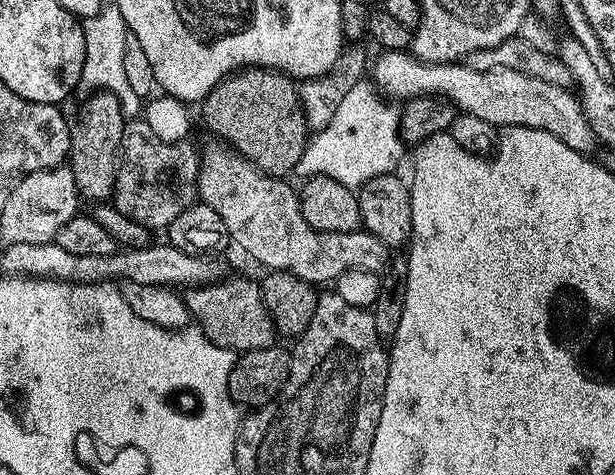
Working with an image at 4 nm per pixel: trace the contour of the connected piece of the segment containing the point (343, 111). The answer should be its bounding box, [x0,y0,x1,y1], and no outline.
[293,82,406,189]

